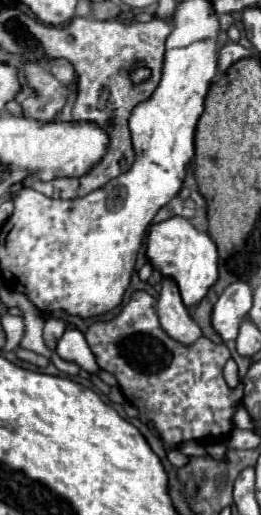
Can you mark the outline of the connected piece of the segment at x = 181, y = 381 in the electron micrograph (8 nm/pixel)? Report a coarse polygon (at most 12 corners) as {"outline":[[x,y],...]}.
{"outline":[[137,291],[85,339],[175,447],[231,433],[223,343],[189,347]]}

